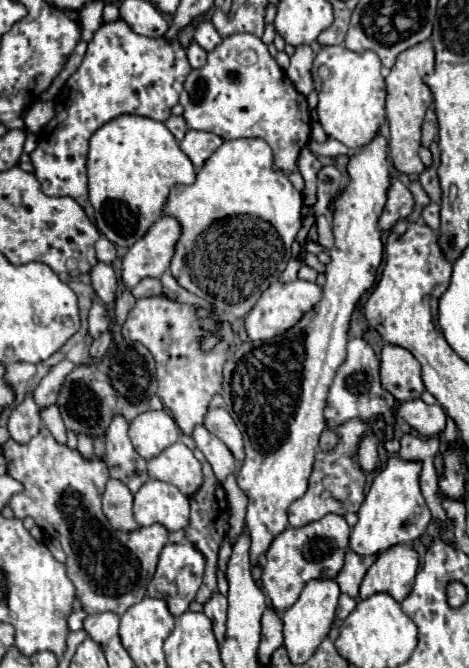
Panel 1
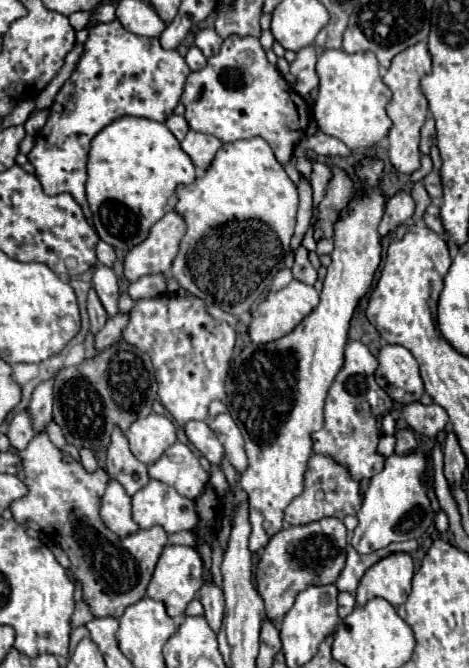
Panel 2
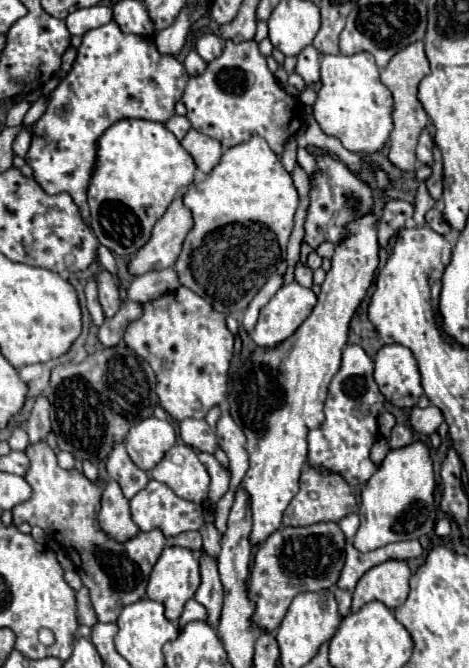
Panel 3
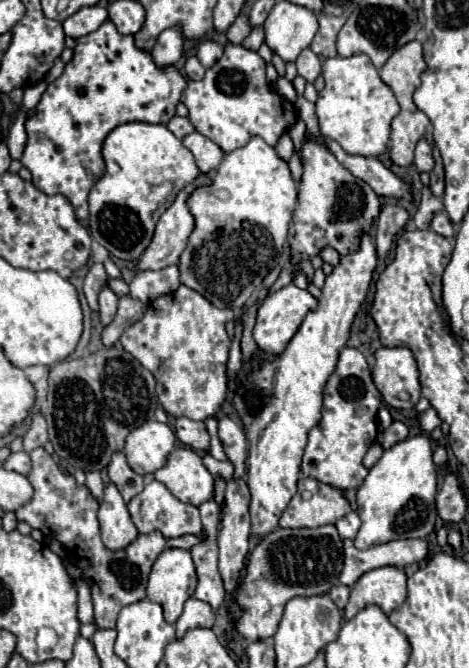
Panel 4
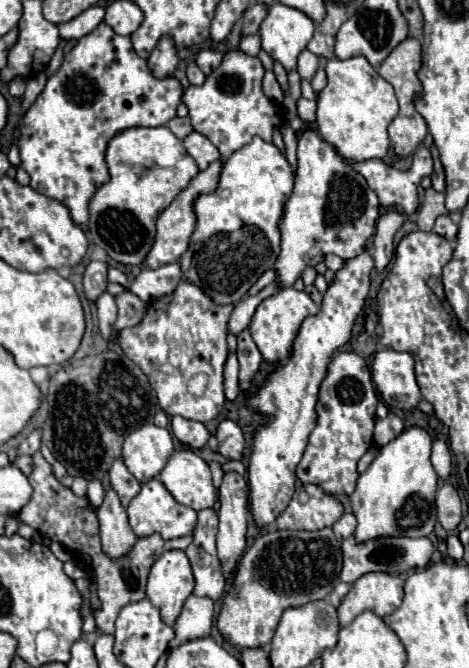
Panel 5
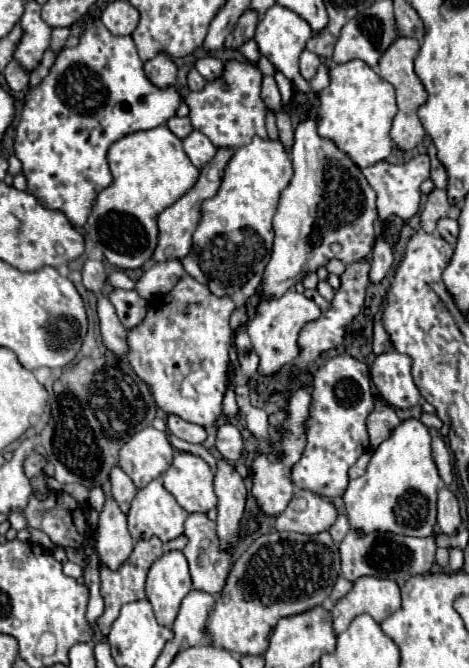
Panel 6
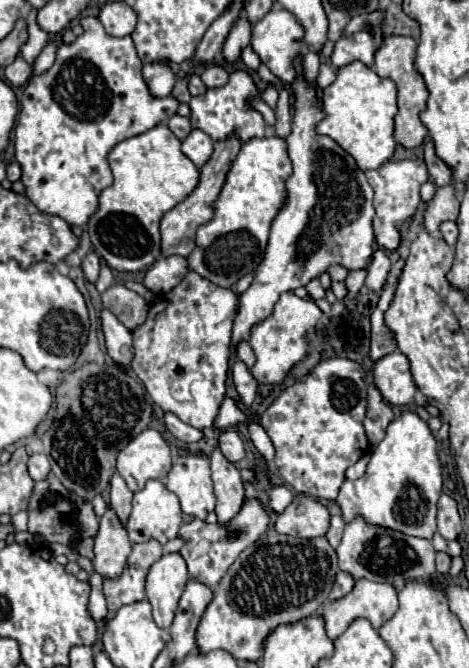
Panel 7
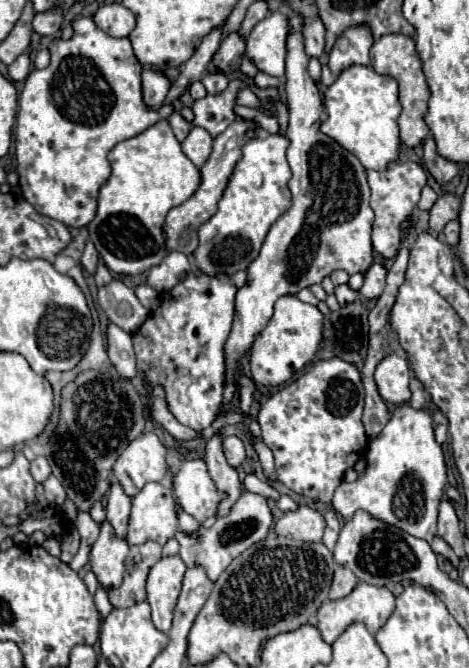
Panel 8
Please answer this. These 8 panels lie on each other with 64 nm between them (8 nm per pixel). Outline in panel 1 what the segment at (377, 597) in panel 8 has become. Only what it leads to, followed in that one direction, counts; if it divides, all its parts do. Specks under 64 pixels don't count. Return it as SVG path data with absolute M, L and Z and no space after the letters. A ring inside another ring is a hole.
M396 544L382 552L378 560L366 572L360 584L360 598L374 596L378 592L390 594L396 602L402 602L412 590L418 570L418 554L414 548Z

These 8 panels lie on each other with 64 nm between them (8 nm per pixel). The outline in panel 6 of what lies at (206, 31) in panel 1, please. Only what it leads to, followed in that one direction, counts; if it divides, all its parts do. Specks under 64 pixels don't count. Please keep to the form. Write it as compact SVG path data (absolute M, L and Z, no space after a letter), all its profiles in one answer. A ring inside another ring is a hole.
M204 56L196 62L196 70L204 76L206 82L212 82L216 80L216 76L220 76L220 72L224 72L224 64L216 56Z

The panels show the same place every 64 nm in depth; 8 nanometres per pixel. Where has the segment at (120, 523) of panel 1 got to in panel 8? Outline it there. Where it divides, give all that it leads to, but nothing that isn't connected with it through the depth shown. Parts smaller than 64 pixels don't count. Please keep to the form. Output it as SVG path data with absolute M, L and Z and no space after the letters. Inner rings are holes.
M104 522L100 528L100 536L90 552L92 572L96 574L104 590L112 590L122 584L126 556L128 556L128 542L116 538L112 526Z

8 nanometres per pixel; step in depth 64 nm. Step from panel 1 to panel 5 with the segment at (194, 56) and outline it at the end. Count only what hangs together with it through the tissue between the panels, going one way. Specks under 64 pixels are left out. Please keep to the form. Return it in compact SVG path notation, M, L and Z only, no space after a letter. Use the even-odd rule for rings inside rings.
M196 62L188 64L186 76L188 76L188 80L190 80L190 84L192 84L192 86L202 86L202 84L204 84L204 80L206 80L206 76L204 76L204 74L202 74L202 70L196 66Z

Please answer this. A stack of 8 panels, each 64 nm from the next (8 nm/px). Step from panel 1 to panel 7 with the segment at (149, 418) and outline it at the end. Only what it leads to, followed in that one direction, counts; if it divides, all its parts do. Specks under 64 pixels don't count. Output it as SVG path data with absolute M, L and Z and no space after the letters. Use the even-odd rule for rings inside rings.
M144 430L120 450L116 472L132 492L144 488L148 480L162 480L170 472L170 448L156 430Z

